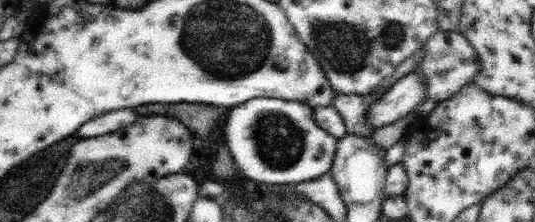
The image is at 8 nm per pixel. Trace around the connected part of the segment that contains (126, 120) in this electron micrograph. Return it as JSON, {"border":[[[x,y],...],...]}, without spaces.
{"border":[[[122,108],[122,110],[116,110],[116,112],[106,112],[98,118],[92,118],[88,120],[80,130],[78,134],[80,136],[106,136],[106,134],[112,134],[112,132],[118,132],[120,128],[126,128],[126,126],[132,126],[136,124],[136,112],[130,110],[130,108]]]}

